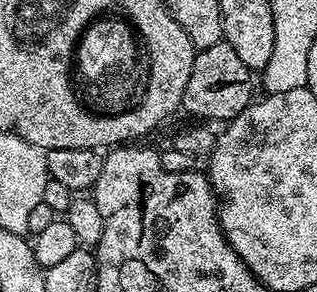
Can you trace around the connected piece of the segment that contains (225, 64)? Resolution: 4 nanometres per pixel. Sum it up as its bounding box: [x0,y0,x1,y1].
[182,41,253,120]

